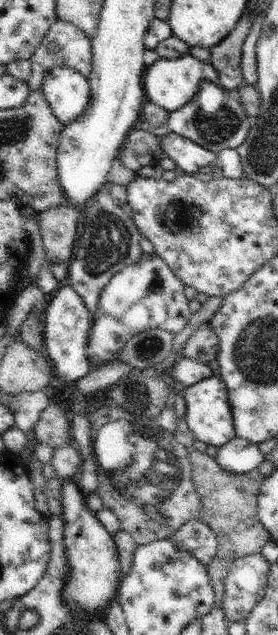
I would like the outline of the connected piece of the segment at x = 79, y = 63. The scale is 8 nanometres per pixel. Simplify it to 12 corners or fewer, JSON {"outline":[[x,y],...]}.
{"outline":[[55,20],[31,55],[27,84],[39,92],[53,68],[91,74],[91,41]]}

